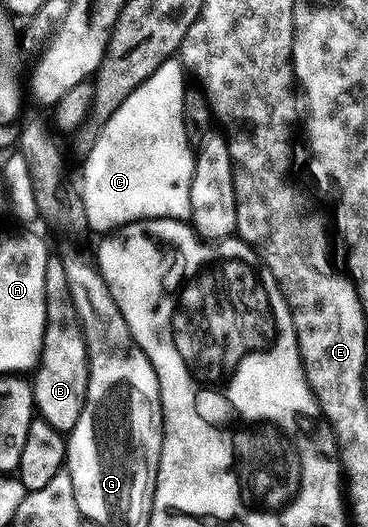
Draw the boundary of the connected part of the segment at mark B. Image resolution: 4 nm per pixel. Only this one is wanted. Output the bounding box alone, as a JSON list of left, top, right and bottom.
[32,257,90,433]

